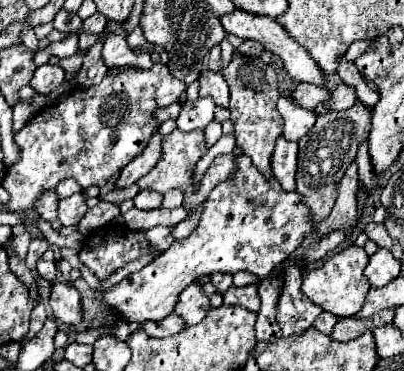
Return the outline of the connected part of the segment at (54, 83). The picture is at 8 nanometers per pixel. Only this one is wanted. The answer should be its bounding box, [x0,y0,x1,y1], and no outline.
[32,64,64,94]

